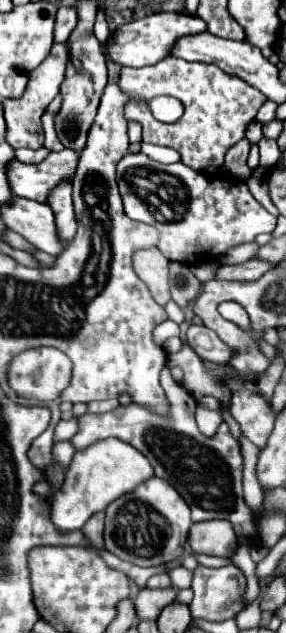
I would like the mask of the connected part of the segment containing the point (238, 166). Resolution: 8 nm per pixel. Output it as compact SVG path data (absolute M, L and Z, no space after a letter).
M243 139L241 143L233 145L233 147L227 151L227 157L225 157L225 165L227 165L227 169L231 171L231 175L239 177L241 181L247 181L249 175L251 175L251 169L247 167L249 149L251 149L251 143L249 143L247 139Z

